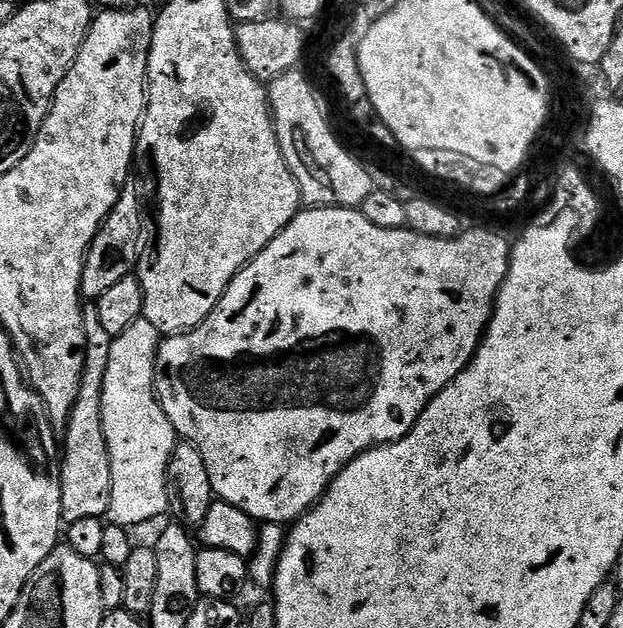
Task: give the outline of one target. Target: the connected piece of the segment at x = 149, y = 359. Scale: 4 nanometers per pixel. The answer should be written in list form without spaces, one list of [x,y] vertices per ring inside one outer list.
[[[140,319],[120,336],[113,339],[110,346],[110,362],[106,366],[106,378],[102,390],[102,422],[106,434],[106,446],[110,454],[110,506],[107,519],[113,525],[128,529],[135,523],[145,522],[155,515],[169,511],[168,506],[168,463],[175,450],[178,437],[170,418],[162,410],[156,398],[156,351],[160,348],[162,333],[150,322]]]

